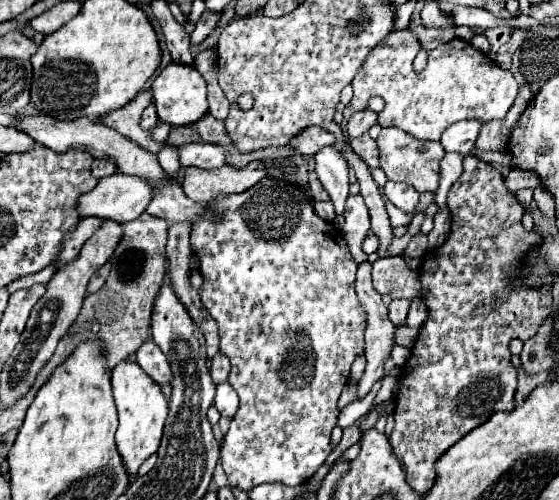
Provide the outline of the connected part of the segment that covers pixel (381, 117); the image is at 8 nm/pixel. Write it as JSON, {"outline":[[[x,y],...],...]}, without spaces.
{"outline":[[[409,29],[393,31],[383,39],[375,51],[371,51],[353,79],[353,99],[349,107],[353,111],[365,111],[371,97],[381,97],[385,107],[377,113],[377,123],[381,127],[399,127],[419,141],[433,139],[453,123],[463,119],[491,121],[505,115],[507,107],[513,105],[515,93],[519,91],[517,81],[511,71],[501,69],[485,53],[471,47],[463,39],[451,39],[449,43],[429,51],[427,67],[417,73],[413,69],[413,59],[419,53],[419,41]]]}

